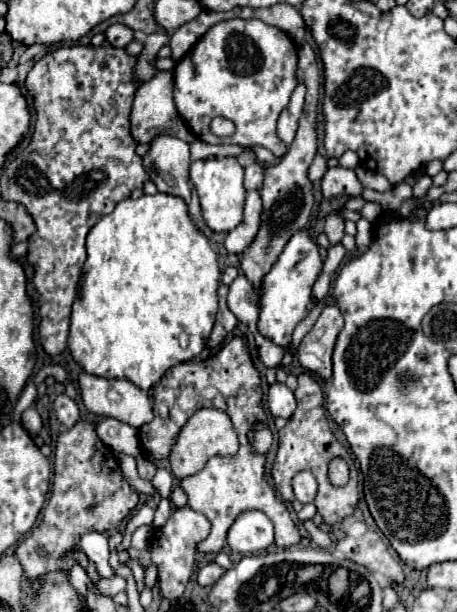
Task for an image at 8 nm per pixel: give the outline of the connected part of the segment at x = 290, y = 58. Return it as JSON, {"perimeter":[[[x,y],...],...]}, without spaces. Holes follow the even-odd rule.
{"perimeter":[[[226,20],[212,26],[174,68],[174,102],[180,116],[186,120],[196,138],[208,144],[240,144],[240,146],[262,146],[270,150],[276,158],[286,154],[286,144],[276,136],[276,120],[280,112],[288,106],[288,100],[296,88],[296,46],[290,36],[262,20]],[[214,116],[224,116],[236,124],[236,134],[230,138],[218,138],[210,132],[210,120]]]}

